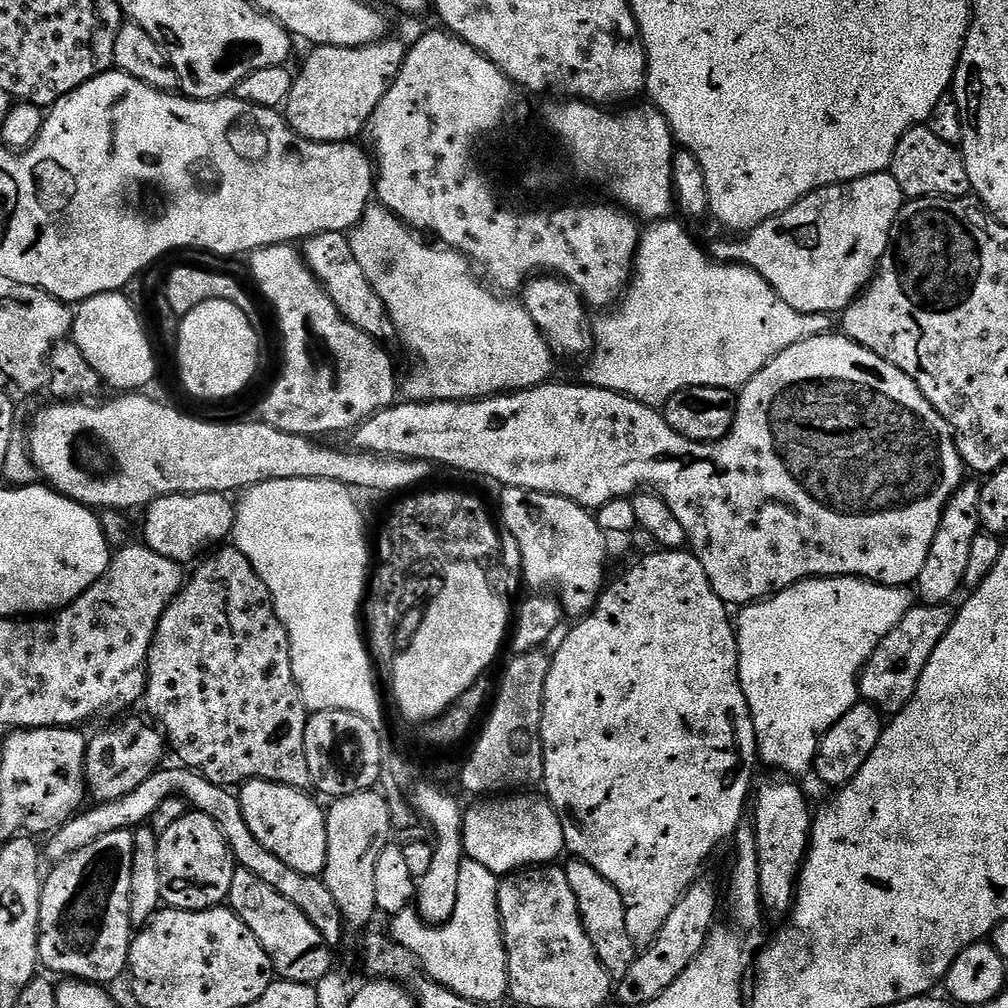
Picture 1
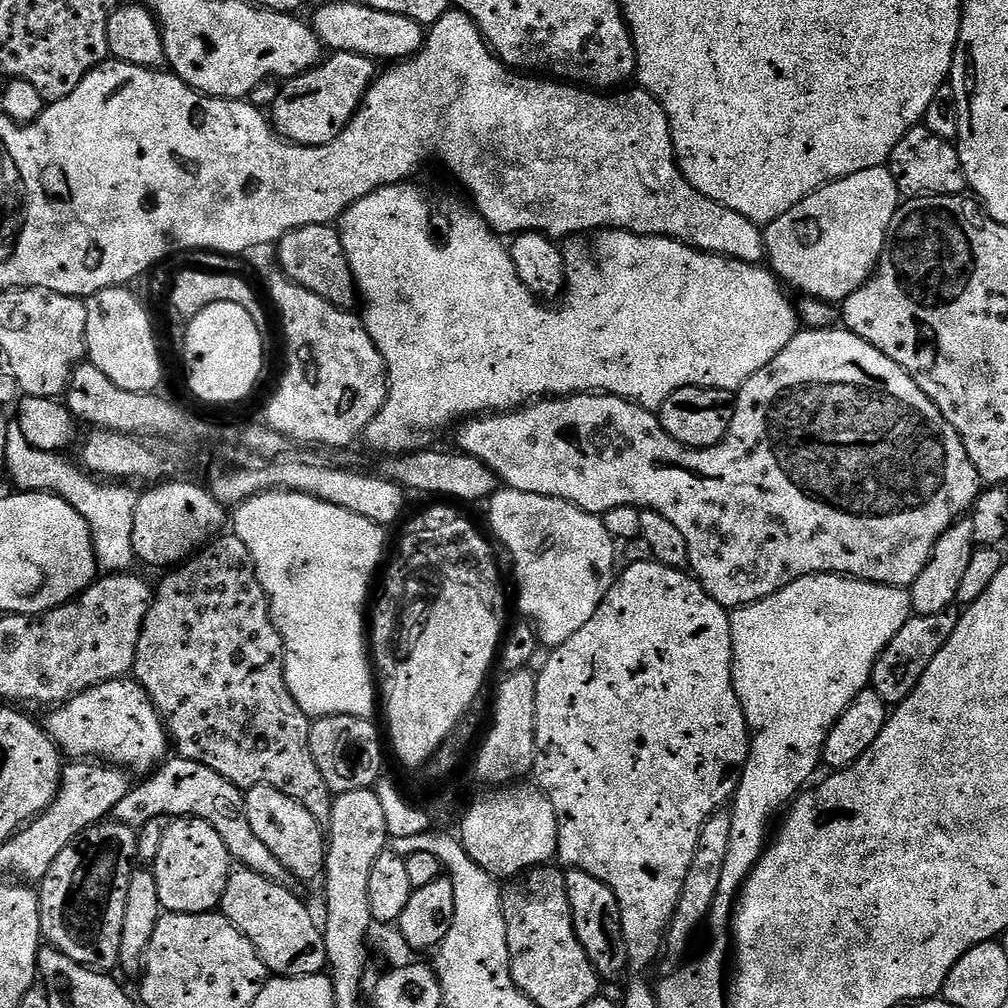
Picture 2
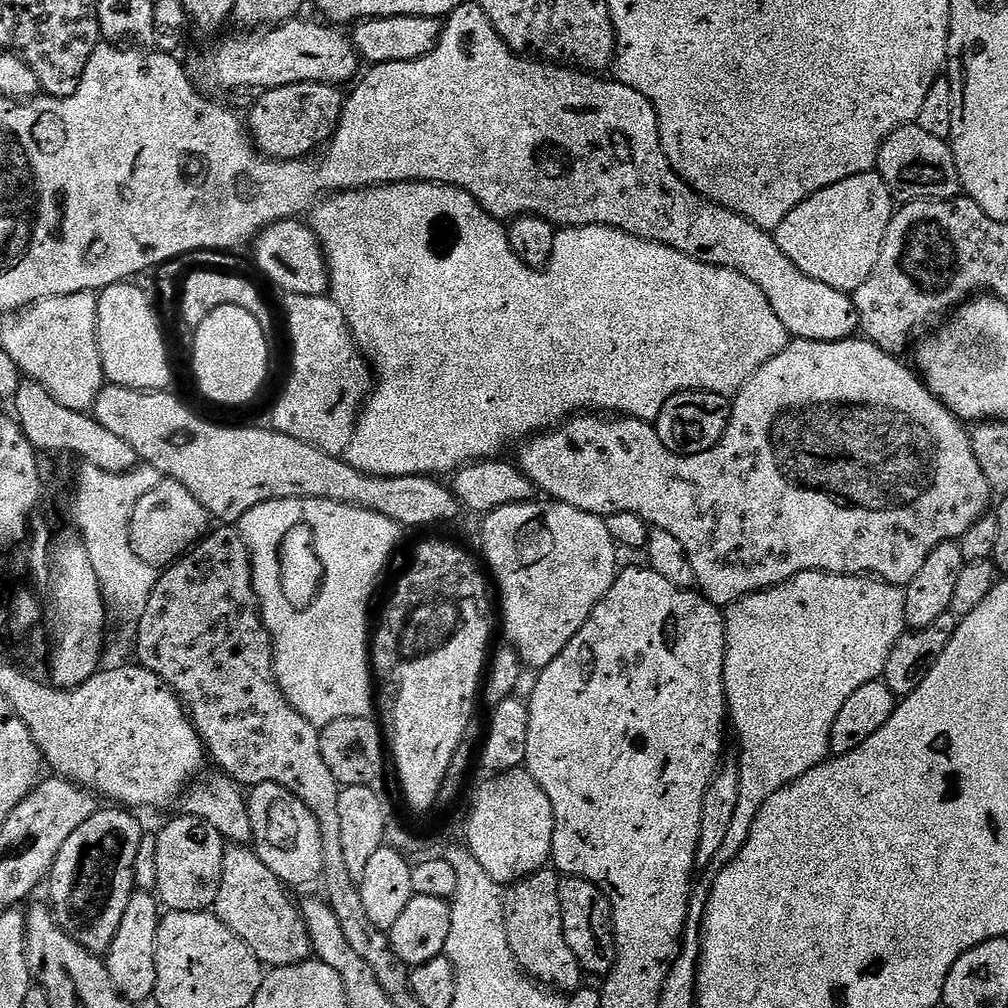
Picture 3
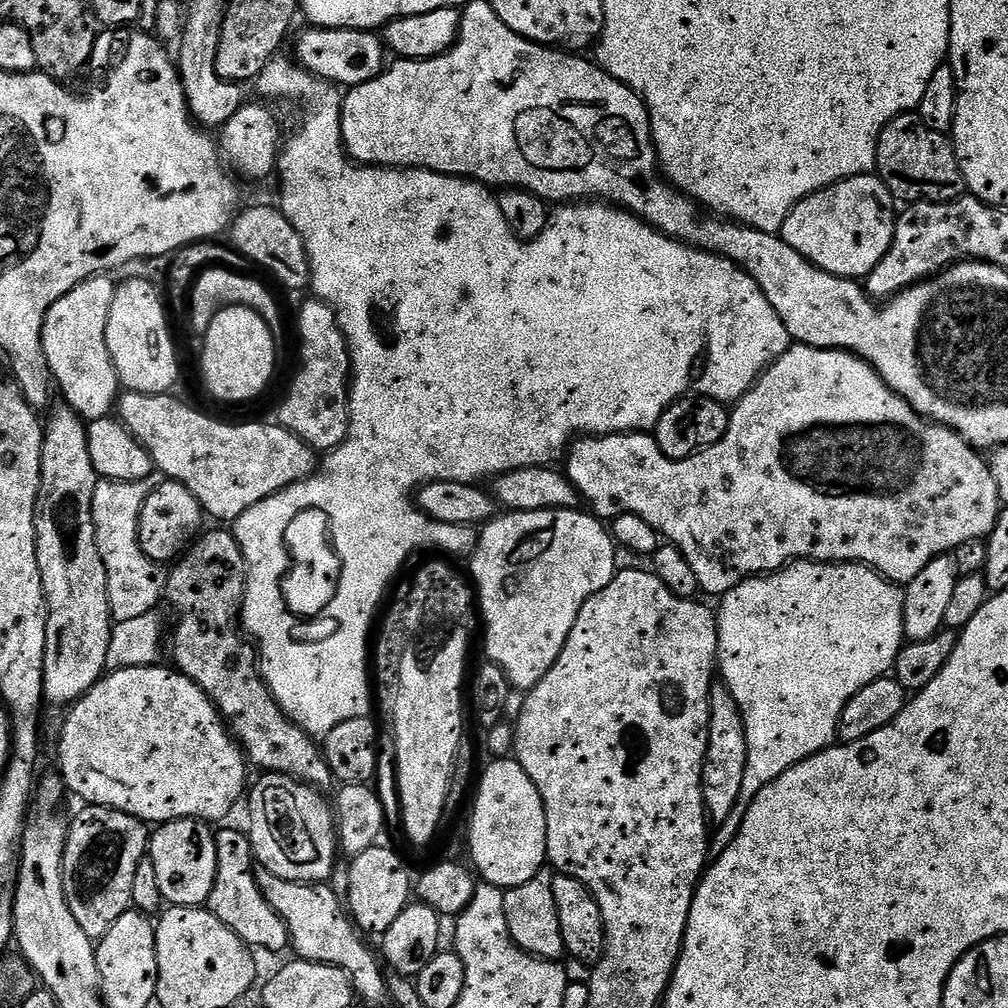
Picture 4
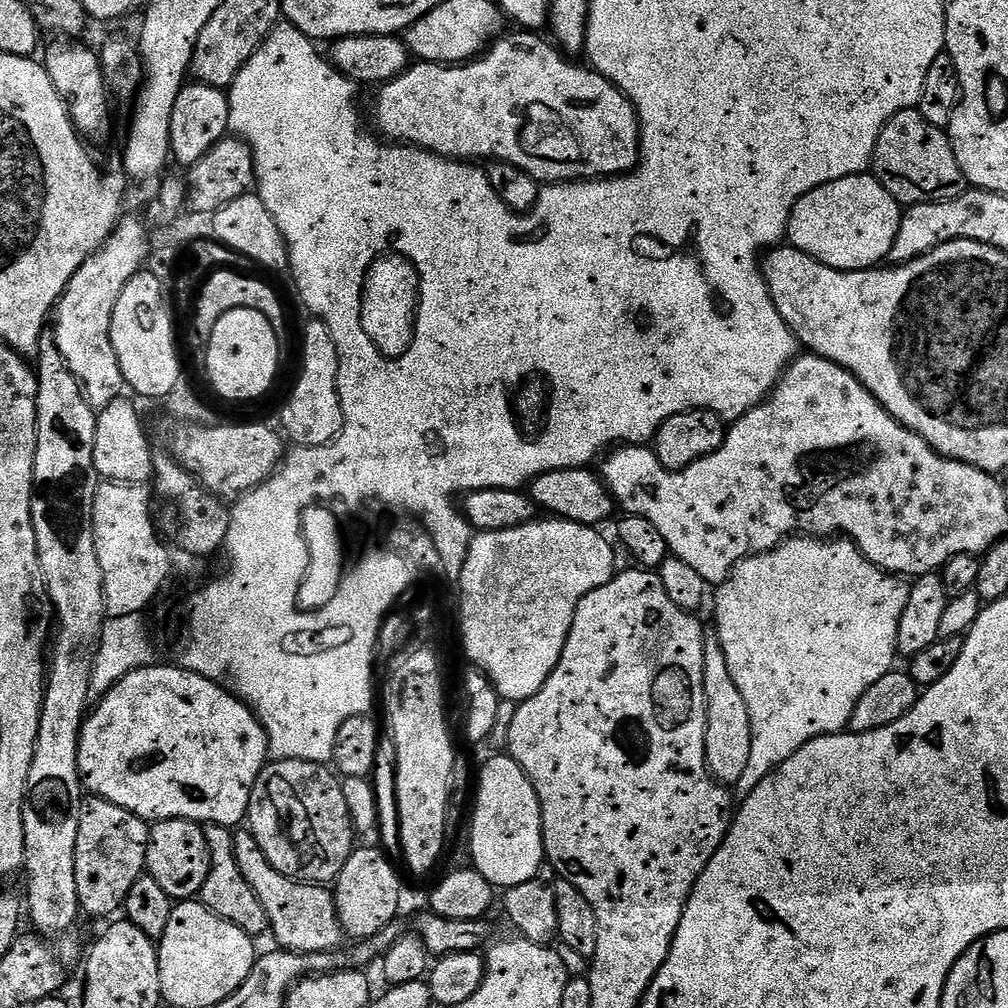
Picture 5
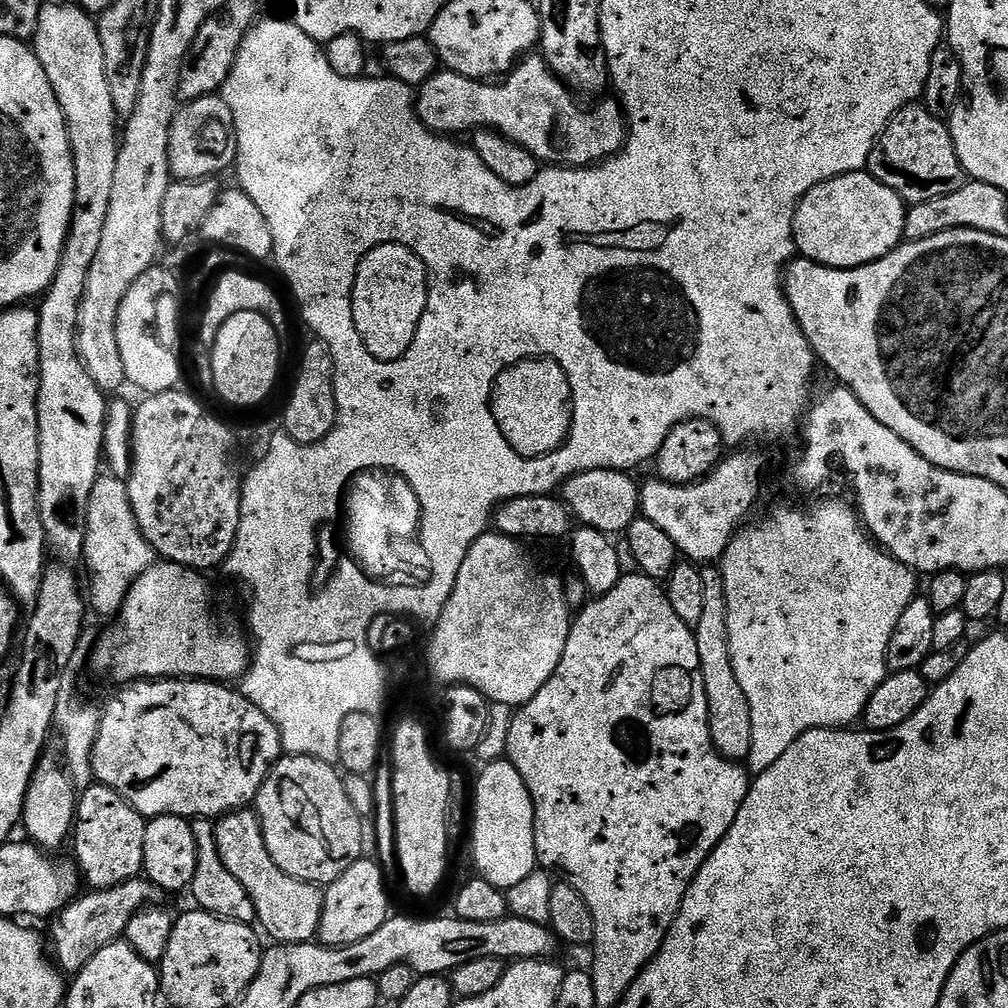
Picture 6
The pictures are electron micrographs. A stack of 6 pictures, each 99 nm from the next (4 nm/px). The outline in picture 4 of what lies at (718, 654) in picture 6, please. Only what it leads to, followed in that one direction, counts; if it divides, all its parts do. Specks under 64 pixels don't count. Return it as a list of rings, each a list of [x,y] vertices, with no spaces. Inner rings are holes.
[[[723,682],[713,683],[710,702],[710,722],[708,723],[708,759],[704,761],[704,807],[707,815],[717,825],[730,818],[730,810],[742,794],[742,778],[746,775],[746,726],[744,715],[740,713],[738,702],[730,694]]]

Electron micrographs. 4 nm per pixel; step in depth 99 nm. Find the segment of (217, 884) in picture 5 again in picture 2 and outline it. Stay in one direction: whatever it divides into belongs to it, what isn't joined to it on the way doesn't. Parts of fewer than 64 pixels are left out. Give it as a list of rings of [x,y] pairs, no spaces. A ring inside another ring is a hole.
[[[236,864],[228,874],[219,913],[258,950],[272,976],[309,976],[327,969],[328,955],[321,925],[290,888],[283,888],[262,874]]]

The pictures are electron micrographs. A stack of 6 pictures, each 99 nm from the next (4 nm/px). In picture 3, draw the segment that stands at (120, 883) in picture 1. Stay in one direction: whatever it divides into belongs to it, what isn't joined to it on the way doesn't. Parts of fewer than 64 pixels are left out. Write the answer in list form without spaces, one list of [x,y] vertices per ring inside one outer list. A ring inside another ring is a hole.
[[[120,806],[104,807],[86,818],[86,822],[66,838],[66,846],[58,850],[52,875],[46,881],[47,899],[58,926],[70,934],[74,942],[97,954],[107,953],[114,934],[118,934],[122,914],[126,914],[136,883],[134,858],[138,855],[138,842],[142,842],[146,834],[131,811]]]

